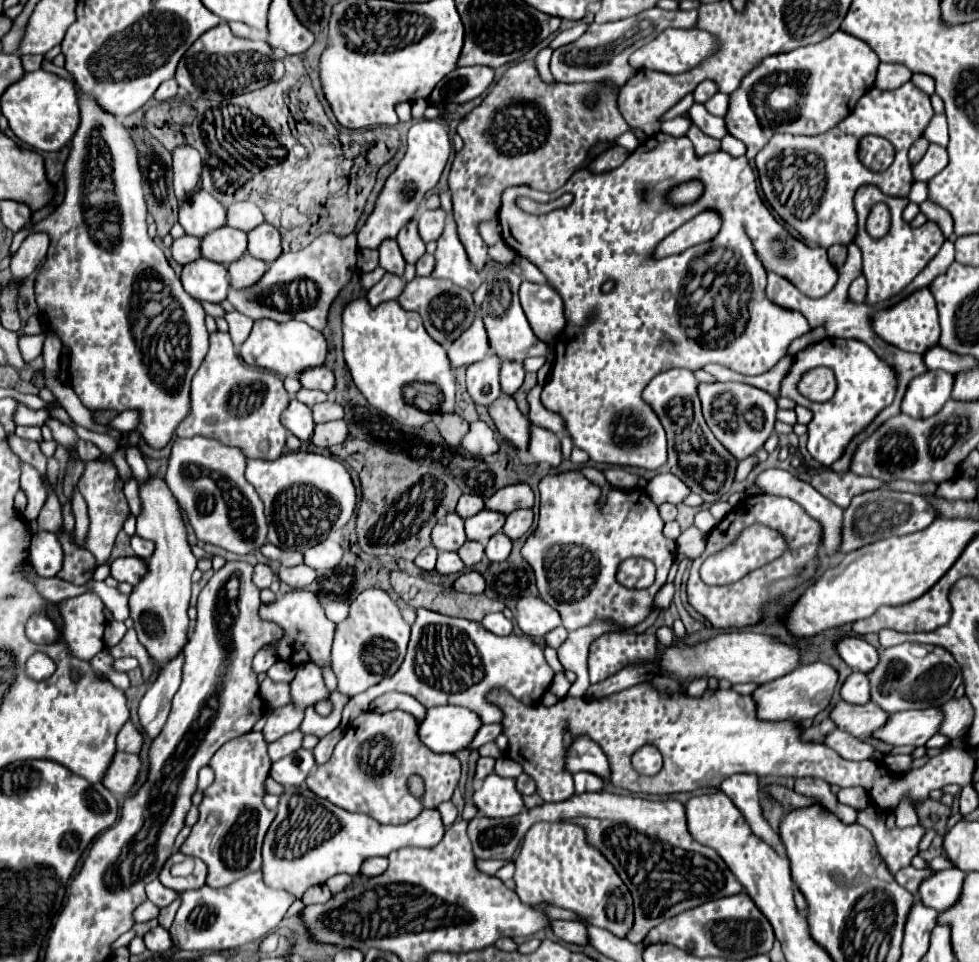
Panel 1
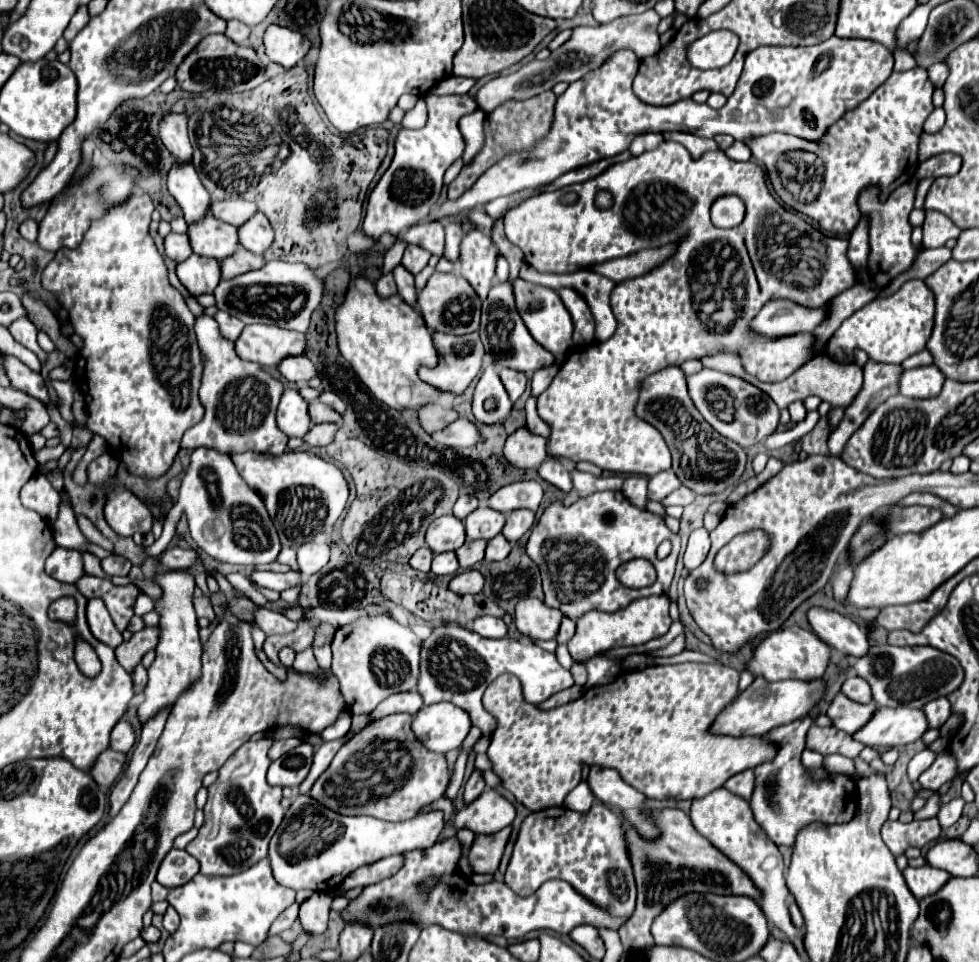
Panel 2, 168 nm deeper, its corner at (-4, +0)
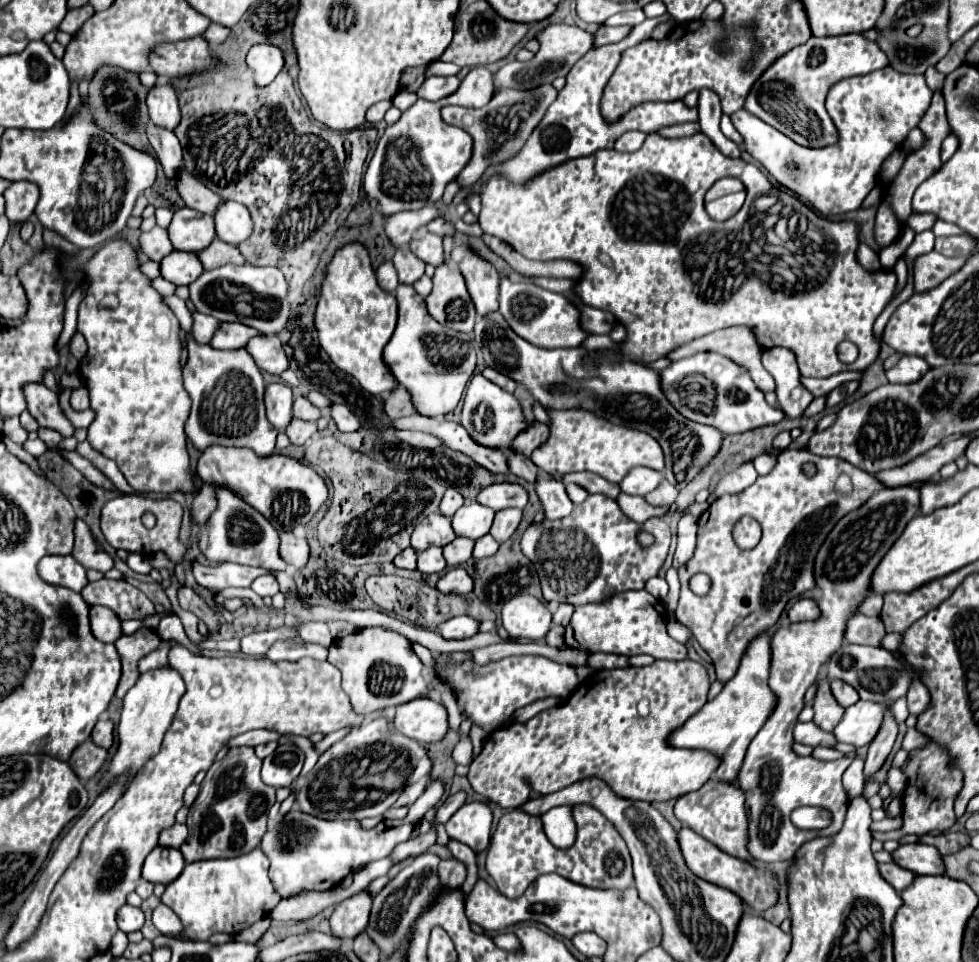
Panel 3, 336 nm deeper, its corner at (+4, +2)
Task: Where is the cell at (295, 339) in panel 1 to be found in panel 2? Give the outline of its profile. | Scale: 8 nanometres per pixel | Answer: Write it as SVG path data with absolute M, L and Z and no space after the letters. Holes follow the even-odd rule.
M246 325L234 345L240 357L248 361L256 361L262 367L276 367L280 359L288 355L304 355L304 335L292 333L288 329L278 329L276 325Z

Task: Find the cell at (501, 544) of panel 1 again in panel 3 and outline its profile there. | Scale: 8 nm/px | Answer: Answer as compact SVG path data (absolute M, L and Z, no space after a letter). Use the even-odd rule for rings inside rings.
M488 533L488 535L484 535L484 537L480 537L480 539L476 541L476 547L474 547L474 559L490 557L490 555L494 555L494 553L498 551L498 547L500 547L500 543Z

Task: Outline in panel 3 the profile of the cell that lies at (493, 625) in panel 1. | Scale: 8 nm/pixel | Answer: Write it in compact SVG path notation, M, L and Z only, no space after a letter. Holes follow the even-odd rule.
M460 615L442 623L440 629L442 629L442 637L446 639L466 639L466 637L474 637L480 631L480 621L468 619L468 615Z

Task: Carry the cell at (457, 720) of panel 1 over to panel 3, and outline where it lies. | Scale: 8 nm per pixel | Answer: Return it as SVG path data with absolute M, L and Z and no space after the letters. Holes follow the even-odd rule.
M430 697L412 699L396 707L394 729L422 745L438 743L448 733L448 711L440 701Z

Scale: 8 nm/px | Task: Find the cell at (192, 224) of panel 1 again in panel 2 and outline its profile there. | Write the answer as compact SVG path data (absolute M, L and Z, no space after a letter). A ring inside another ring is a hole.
M172 163L172 169L168 173L168 191L182 207L186 223L208 215L210 195L200 183L200 177L192 163Z

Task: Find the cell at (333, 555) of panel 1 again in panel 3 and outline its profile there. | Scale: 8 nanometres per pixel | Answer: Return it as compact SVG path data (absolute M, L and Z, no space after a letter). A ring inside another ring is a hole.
M294 533L280 535L280 555L292 569L302 569L310 557L310 545L304 537L296 537Z

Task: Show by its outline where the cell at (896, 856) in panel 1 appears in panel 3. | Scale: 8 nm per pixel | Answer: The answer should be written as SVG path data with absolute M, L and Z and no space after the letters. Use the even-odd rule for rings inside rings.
M930 743L928 747L910 753L910 761L904 765L904 773L908 775L908 787L904 791L904 825L898 831L876 831L872 833L874 839L900 841L910 833L926 835L930 831L950 831L956 823L956 813L952 805L956 793L962 789L962 773L948 767L948 753L936 743Z

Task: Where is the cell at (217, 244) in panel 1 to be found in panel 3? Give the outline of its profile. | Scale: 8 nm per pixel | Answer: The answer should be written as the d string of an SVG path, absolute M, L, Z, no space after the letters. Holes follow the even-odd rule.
M184 207L174 213L174 219L168 227L168 235L178 251L198 253L216 239L216 227L210 215Z

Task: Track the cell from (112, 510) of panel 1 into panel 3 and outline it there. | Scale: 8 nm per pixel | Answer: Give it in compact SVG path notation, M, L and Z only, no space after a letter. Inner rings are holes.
M123 495L108 501L102 509L100 517L100 529L106 537L106 541L114 549L126 549L134 553L144 553L146 557L152 557L156 551L164 551L174 563L178 563L186 551L184 543L178 541L178 531L180 531L180 521L182 521L182 507L172 501L172 499L148 499L148 497L138 495ZM152 511L156 515L156 527L146 529L142 525L142 513Z

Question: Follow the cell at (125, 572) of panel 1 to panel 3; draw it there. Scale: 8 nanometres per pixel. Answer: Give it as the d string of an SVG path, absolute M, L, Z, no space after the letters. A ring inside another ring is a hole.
M82 519L74 521L74 559L78 559L86 569L96 569L96 571L110 571L114 567L114 561L108 553L100 551L90 535L90 529L86 527L86 523Z

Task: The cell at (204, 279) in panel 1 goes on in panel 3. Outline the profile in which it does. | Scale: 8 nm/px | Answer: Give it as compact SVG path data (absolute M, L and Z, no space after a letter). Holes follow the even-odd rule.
M172 251L170 255L166 255L160 263L160 269L162 277L172 281L174 285L190 285L204 273L198 255L186 251Z

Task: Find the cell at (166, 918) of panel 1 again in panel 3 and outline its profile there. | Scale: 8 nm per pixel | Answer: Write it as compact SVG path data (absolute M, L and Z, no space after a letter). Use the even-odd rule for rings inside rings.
M162 903L154 909L154 913L152 913L152 923L158 927L158 931L160 931L162 935L172 935L172 933L180 933L180 931L182 931L182 923L180 923L180 919L176 917L176 913L174 913L170 907L162 905Z

